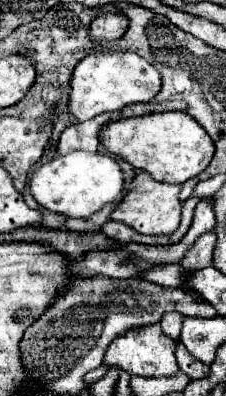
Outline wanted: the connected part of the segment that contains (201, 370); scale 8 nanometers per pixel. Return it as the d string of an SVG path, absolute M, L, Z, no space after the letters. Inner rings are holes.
M181 340L175 344L175 358L177 358L179 370L187 374L189 380L201 380L203 376L209 376L209 366L197 360L195 356L191 356Z

